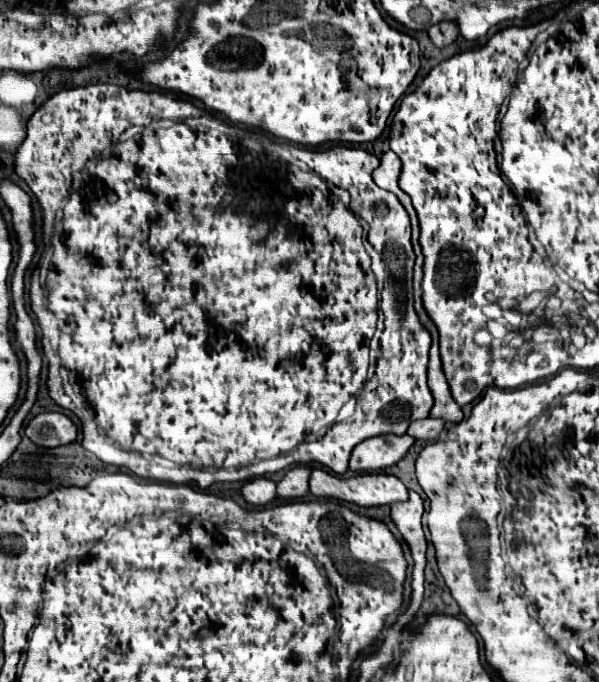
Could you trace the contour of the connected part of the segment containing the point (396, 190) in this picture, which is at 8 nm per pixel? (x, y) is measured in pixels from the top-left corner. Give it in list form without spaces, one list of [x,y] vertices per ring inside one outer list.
[[[385,152],[383,154],[383,158],[381,158],[381,166],[373,172],[373,180],[375,180],[375,184],[379,186],[379,188],[385,188],[385,190],[391,190],[397,198],[399,198],[399,202],[407,208],[407,212],[411,214],[411,218],[413,218],[413,224],[417,226],[417,220],[415,220],[415,210],[413,210],[413,206],[411,206],[411,198],[399,188],[399,184],[397,184],[397,180],[399,180],[399,176],[401,176],[401,160],[399,160],[399,156],[395,154],[395,152]]]

